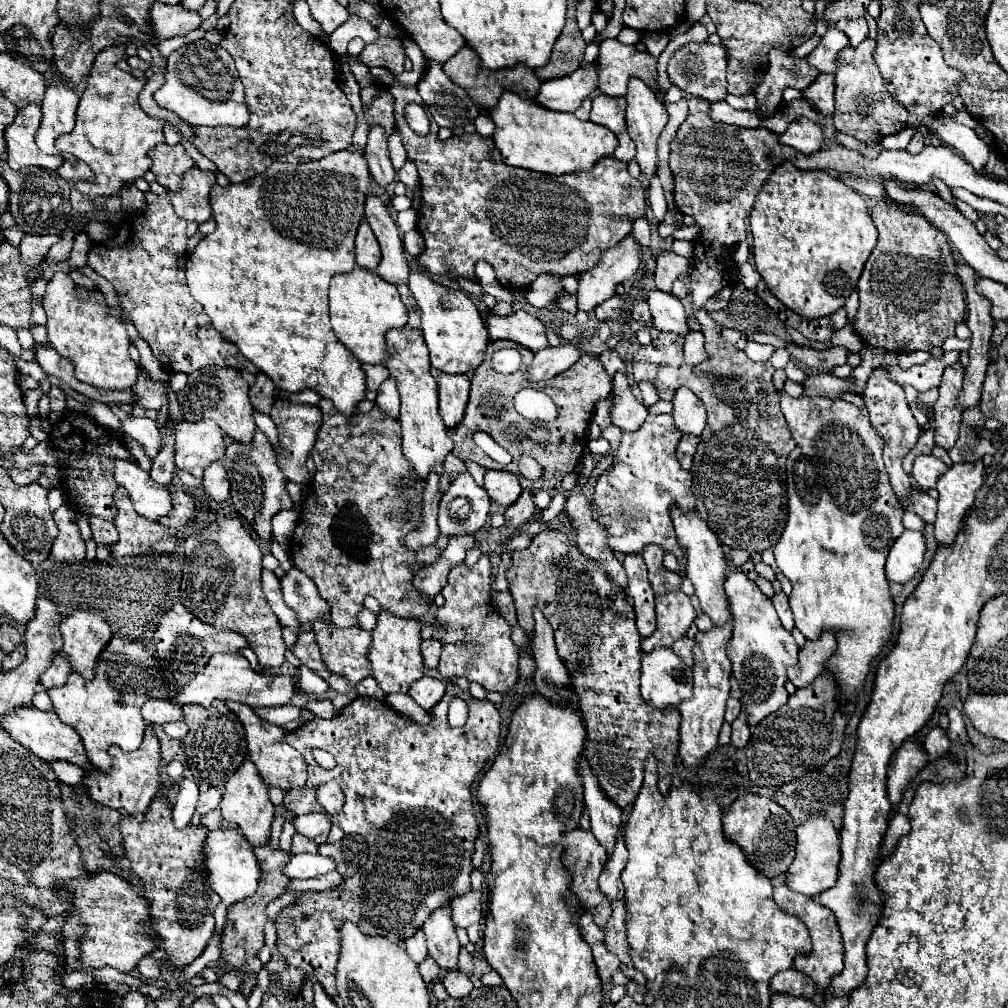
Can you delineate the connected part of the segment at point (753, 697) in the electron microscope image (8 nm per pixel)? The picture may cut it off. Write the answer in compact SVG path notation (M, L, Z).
M733 571L725 579L725 593L733 613L733 637L729 643L729 661L733 665L733 675L741 685L741 703L747 711L747 725L753 727L765 717L773 715L787 701L785 673L793 665L793 645L795 639L781 625L771 599L761 593L761 589L747 579L743 571Z

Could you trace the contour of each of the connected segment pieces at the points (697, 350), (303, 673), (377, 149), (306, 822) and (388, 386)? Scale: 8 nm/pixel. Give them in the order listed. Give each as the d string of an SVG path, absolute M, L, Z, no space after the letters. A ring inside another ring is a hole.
M700 331L689 332L685 339L685 361L689 365L699 365L699 361L705 361L704 335Z
M299 667L299 693L303 695L321 695L329 689L327 681L323 681L317 673L307 667Z
M373 125L373 129L369 131L369 141L365 147L365 159L367 159L371 179L383 191L391 183L395 183L395 171L391 167L391 159L389 159L389 151L387 151L387 139L381 133L381 129L377 129L377 125Z
M311 813L311 815L299 815L293 819L293 827L299 835L315 841L317 845L327 841L327 833L331 829L331 821L325 817L325 813Z
M385 381L379 391L377 391L377 399L375 399L377 407L381 413L385 413L387 417L397 419L397 405L399 405L399 397L397 397L397 385L393 385L391 381Z

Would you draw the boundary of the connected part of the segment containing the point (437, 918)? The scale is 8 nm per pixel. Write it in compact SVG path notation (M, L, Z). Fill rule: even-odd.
M449 905L437 909L437 913L427 917L423 933L427 939L427 955L439 965L439 969L455 971L461 945L455 935L453 921L449 919Z

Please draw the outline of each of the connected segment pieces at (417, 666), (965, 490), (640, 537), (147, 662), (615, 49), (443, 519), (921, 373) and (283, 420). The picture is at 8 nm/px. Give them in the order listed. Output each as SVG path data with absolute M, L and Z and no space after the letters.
M381 611L377 617L377 627L373 631L373 643L371 649L367 651L367 659L371 663L373 679L379 683L379 687L389 695L389 693L407 693L409 687L423 677L425 665L421 659L421 623L417 619L399 619L393 617L391 613Z
M977 461L977 463L953 465L951 469L947 469L945 475L939 477L937 487L935 487L939 491L939 499L937 499L939 509L937 509L937 521L935 521L935 541L939 543L939 547L953 545L967 511L971 509L971 505L975 501L975 493L983 485L983 473L985 473L985 467L981 461Z
M649 415L639 431L623 433L613 467L597 479L593 493L593 505L599 511L597 521L607 529L607 543L615 555L641 553L645 545L653 543L677 557L679 573L685 571L685 553L675 537L669 509L673 505L681 511L695 509L691 473L683 471L675 457L681 435L673 423L673 415Z
M115 635L101 653L93 681L85 681L81 675L71 673L67 685L49 691L53 709L59 719L71 725L83 739L87 761L89 765L93 765L93 771L109 771L111 761L107 749L111 745L119 745L121 749L133 751L143 741L145 723L139 715L139 709L149 697L161 697L161 689L157 689L157 679L153 677L151 653L153 639L145 647L133 641L125 641L121 635Z
M605 39L599 43L597 63L597 87L605 95L621 97L627 91L631 77L643 79L651 89L659 91L657 85L657 59L649 53L637 51L635 45L623 45L617 39Z
M465 471L447 489L439 505L441 535L475 535L487 523L491 499Z
M960 351L944 353L941 359L929 359L923 365L915 365L911 369L901 369L899 365L887 365L889 379L897 381L899 385L911 385L917 391L929 391L941 383L941 375L945 367L958 362Z
M277 401L271 409L271 419L277 425L279 431L279 449L281 453L277 453L277 465L281 467L281 471L285 473L285 477L291 483L303 483L305 475L307 475L307 455L311 451L311 447L315 445L317 439L317 431L321 427L321 411L315 405L299 405L299 403L289 403L289 401Z

